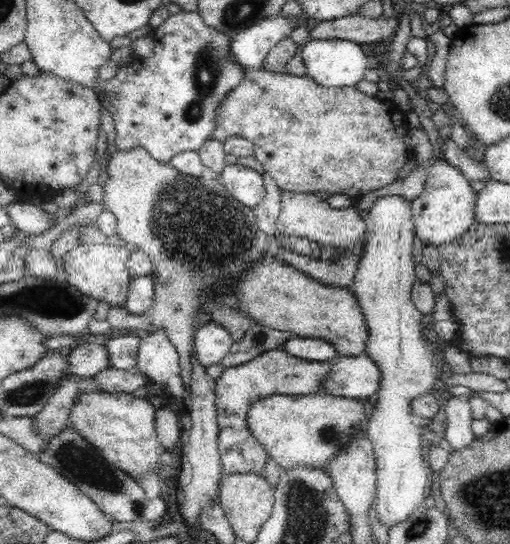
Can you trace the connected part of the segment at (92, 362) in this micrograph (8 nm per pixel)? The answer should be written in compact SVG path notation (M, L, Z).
M96 343L75 344L70 353L66 354L66 360L69 373L85 380L108 368L108 352L105 347Z

